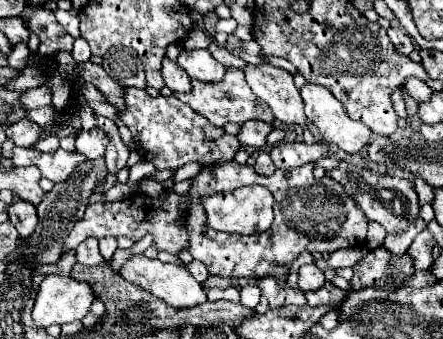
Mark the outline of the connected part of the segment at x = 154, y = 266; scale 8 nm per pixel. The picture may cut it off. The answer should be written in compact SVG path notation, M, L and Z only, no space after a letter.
M135 255L135 257L131 257L131 259L121 267L121 275L123 275L127 281L139 285L139 287L145 287L151 295L163 299L167 305L171 305L171 307L175 307L175 309L197 307L197 305L201 305L201 303L207 301L207 295L205 295L205 291L203 291L203 285L197 283L195 277L193 277L187 269L183 269L181 265L165 265L165 263L157 261L157 259L147 259L147 257L143 257L143 255Z

